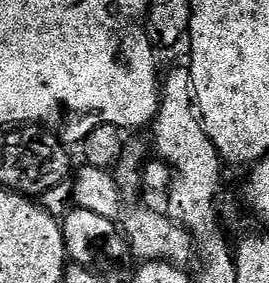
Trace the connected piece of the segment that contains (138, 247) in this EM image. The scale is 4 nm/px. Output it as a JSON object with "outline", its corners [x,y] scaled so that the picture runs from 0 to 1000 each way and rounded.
{"outline":[[[320,580],[305,583],[301,608],[275,625],[275,686],[271,714],[290,735],[331,742],[383,763],[383,770],[405,774],[420,788],[446,792],[454,816],[468,837],[472,859],[487,873],[491,908],[506,922],[543,926],[550,919],[613,919],[628,933],[658,933],[669,940],[695,940],[695,929],[714,929],[725,901],[725,862],[710,848],[710,834],[699,820],[669,802],[636,767],[621,763],[602,746],[576,746],[554,735],[480,735],[468,728],[461,707],[465,693],[442,668],[442,654],[428,640],[424,618],[394,597],[361,590],[331,590]]]}

